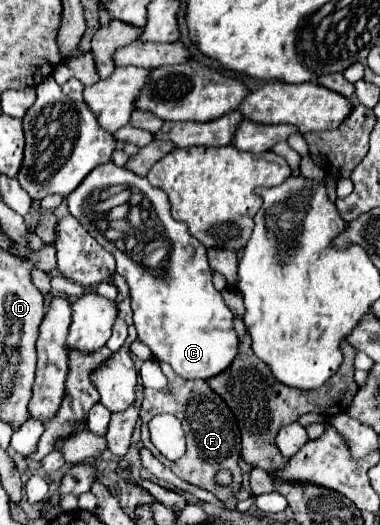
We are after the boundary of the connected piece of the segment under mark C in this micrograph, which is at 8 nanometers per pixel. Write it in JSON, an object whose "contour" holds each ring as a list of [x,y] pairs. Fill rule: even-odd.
{"contour":[[[113,162],[93,168],[89,176],[85,176],[83,184],[79,184],[69,196],[69,212],[83,224],[83,228],[105,248],[109,250],[117,260],[117,274],[121,274],[127,280],[129,292],[131,292],[131,308],[133,308],[133,324],[137,330],[137,336],[143,344],[147,344],[153,352],[153,356],[161,362],[171,364],[171,368],[185,380],[209,380],[221,372],[225,372],[239,348],[237,334],[233,330],[233,312],[223,302],[221,294],[211,284],[211,268],[207,264],[205,246],[189,234],[189,228],[185,222],[173,220],[169,212],[169,200],[165,198],[165,192],[153,188],[147,178],[137,176],[125,168],[115,166]],[[111,186],[131,186],[133,190],[141,190],[141,194],[151,202],[155,214],[159,214],[159,220],[165,228],[165,234],[171,240],[171,252],[157,268],[143,268],[139,262],[131,260],[125,252],[117,250],[99,230],[97,226],[87,220],[83,208],[87,198],[95,192],[103,192]]]}

